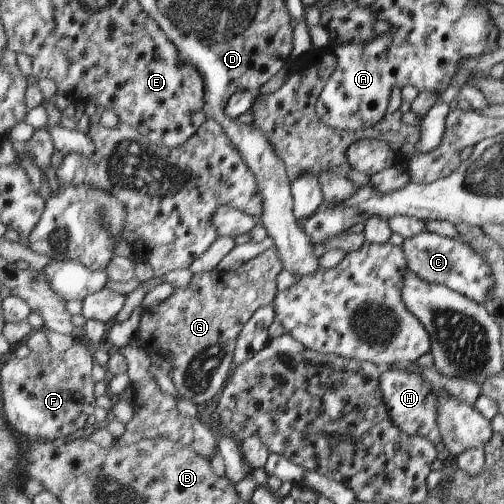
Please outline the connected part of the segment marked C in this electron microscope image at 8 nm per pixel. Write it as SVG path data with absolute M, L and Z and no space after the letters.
M425 230L411 238L403 239L400 248L407 269L417 278L429 284L442 284L477 304L484 304L494 281L491 268L487 266L487 260L483 260L477 252L473 252L473 248L463 242L459 235L455 238L447 238Z

